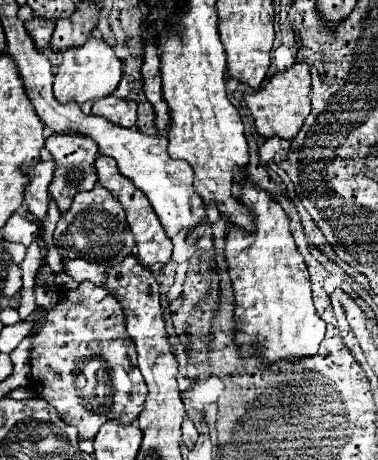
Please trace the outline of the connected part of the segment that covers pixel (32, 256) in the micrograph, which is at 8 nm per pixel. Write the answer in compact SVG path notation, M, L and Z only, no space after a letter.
M39 235L37 241L29 245L27 255L25 255L23 263L19 265L19 267L21 267L21 273L23 273L23 287L21 287L23 293L25 293L25 287L27 287L27 289L33 287L33 279L35 279L37 267L41 267L41 243L43 243L43 239L41 239L41 235Z

